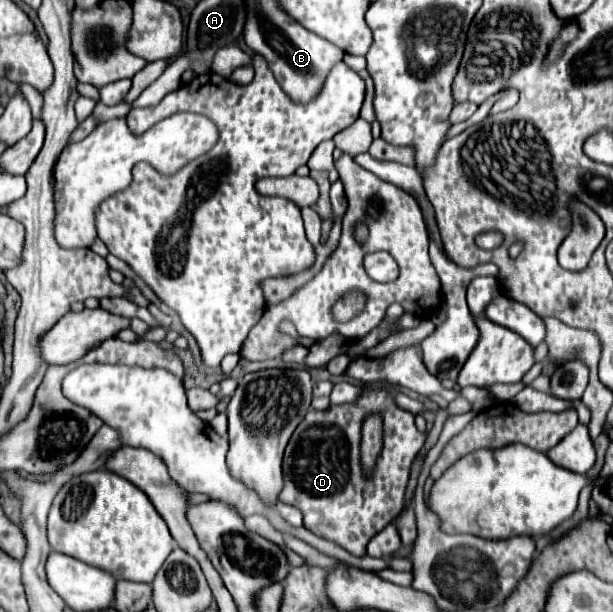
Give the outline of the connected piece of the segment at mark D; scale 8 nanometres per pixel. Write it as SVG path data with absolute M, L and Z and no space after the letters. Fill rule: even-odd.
M368 391L350 405L332 405L326 411L310 409L286 447L284 489L278 499L304 513L308 531L362 557L368 541L402 513L410 467L424 443L426 435L416 429L414 415L394 405L386 393ZM370 413L382 415L383 448L376 473L366 481L360 471L359 448L362 421Z

